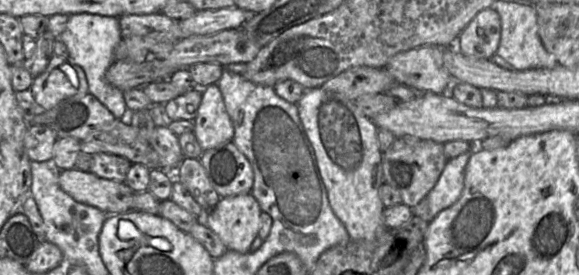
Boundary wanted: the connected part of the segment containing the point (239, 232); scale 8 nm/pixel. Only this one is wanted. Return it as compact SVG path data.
M247 193L221 198L216 206L204 212L200 219L220 237L228 250L246 253L258 236L261 212L257 200L251 193Z

